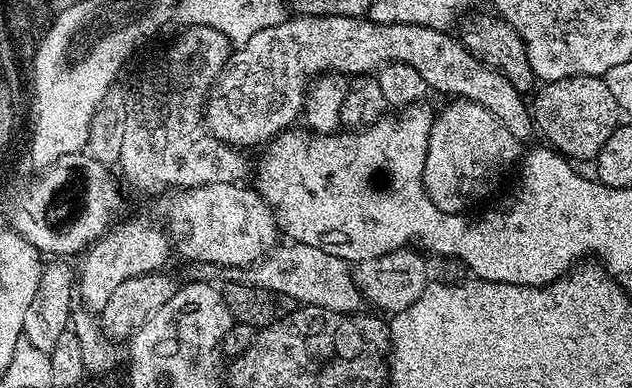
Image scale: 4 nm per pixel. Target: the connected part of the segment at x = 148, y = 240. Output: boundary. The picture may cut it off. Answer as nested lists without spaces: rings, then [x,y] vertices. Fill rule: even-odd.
[[[122,217],[120,221],[109,227],[105,235],[84,253],[79,273],[75,278],[75,290],[79,302],[90,312],[99,312],[103,304],[112,296],[115,287],[123,284],[123,280],[131,280],[131,276],[156,274],[171,255],[171,243],[168,233],[161,230],[149,218]]]

